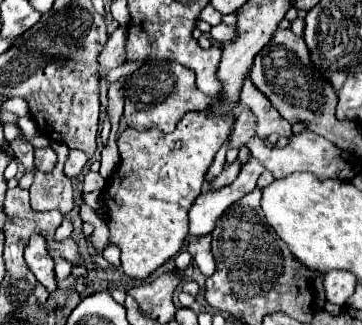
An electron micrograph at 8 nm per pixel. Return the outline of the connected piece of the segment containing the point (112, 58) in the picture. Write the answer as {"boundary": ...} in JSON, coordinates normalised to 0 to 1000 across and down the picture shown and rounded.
{"boundary":[[[323,83],[301,108],[301,120],[296,120],[296,132],[279,157],[279,175],[273,175],[279,231],[290,231],[296,218],[307,218],[307,212],[329,206],[334,194],[345,194],[345,114],[351,114],[345,83]]]}

